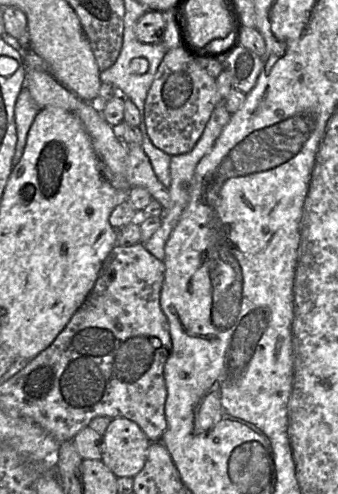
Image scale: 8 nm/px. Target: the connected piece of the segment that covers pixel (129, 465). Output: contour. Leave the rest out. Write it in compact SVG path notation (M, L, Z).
M117 417L111 419L102 436L102 462L118 477L134 477L142 470L151 442L135 422Z

